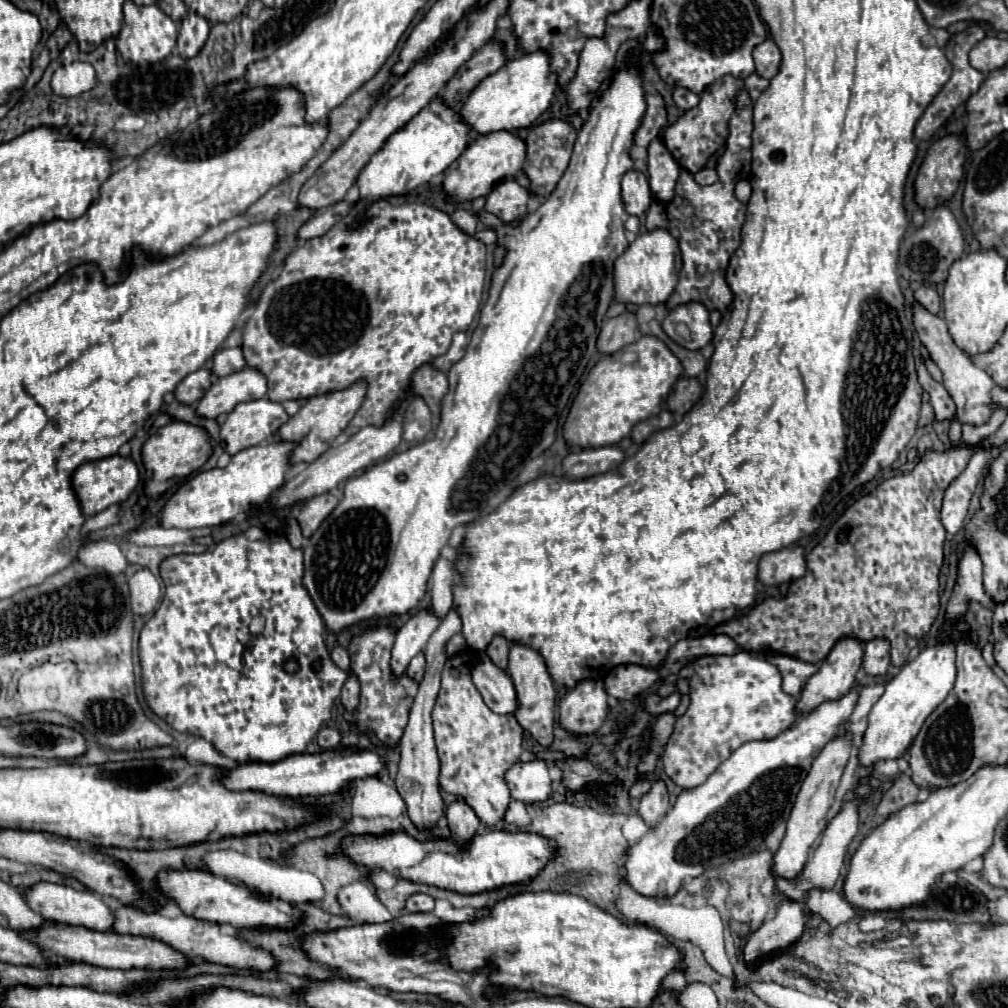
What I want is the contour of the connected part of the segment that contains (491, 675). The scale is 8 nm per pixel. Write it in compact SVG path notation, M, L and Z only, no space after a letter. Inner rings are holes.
M482 654L480 664L472 670L472 680L492 712L510 714L518 708L516 690L510 674L492 664L486 654Z

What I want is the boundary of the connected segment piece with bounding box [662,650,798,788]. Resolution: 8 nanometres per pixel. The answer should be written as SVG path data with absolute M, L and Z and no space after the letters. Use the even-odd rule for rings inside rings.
M742 650L734 656L704 656L682 668L680 676L690 682L690 706L676 720L662 762L668 778L682 788L696 788L698 784L702 784L720 766L720 762L724 762L744 742L774 738L798 718L796 698L782 690L782 678L778 668L764 660L760 654Z

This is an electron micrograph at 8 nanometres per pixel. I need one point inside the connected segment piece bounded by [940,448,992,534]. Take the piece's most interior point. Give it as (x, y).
(957, 497)

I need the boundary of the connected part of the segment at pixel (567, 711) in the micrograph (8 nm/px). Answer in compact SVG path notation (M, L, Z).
M580 680L560 700L560 724L574 736L596 732L608 714L608 694L602 680Z

